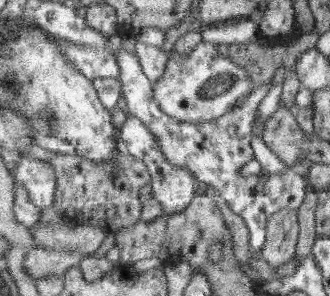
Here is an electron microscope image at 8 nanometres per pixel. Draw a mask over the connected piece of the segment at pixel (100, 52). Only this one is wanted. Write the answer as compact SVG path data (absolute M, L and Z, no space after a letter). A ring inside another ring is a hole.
M119 36L112 37L110 43L111 45L96 47L65 40L61 44L61 49L68 61L72 61L88 79L94 81L100 78L121 77L116 54L118 50L124 49L120 46L122 39Z

